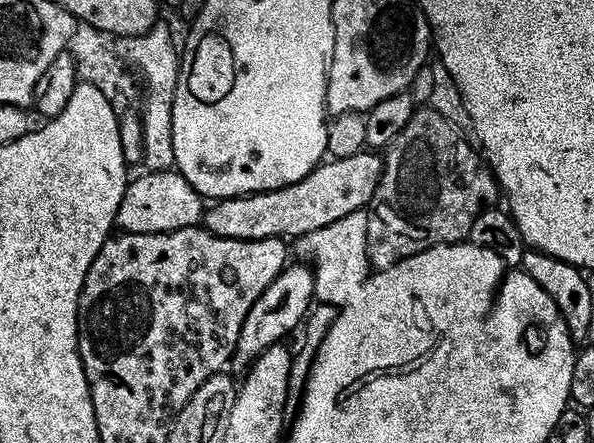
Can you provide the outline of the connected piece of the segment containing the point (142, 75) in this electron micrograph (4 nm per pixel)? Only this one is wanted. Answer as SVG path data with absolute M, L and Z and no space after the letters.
M157 25L149 33L138 35L132 39L124 39L121 43L121 58L128 68L134 72L138 82L141 84L141 103L143 99L143 159L147 162L146 170L148 172L169 171L175 167L176 156L173 153L173 101L177 97L181 51L178 46L175 48L175 39L171 36L170 29L163 26Z

